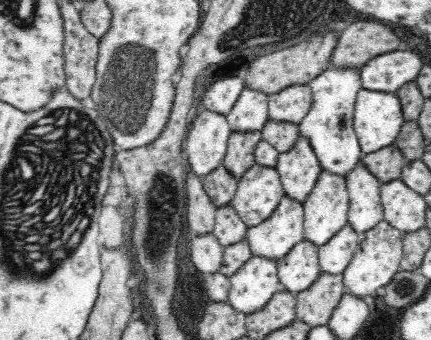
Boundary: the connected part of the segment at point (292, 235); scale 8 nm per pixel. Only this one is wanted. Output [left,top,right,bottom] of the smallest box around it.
[247,196,305,262]

